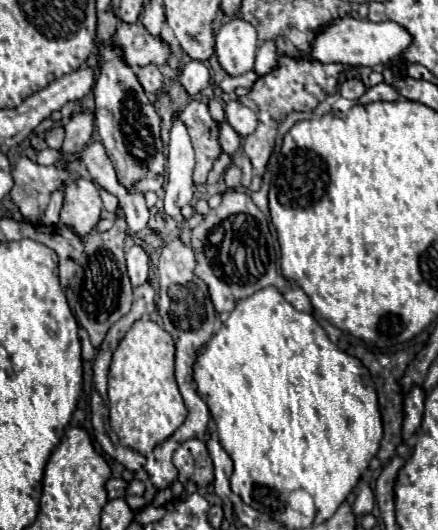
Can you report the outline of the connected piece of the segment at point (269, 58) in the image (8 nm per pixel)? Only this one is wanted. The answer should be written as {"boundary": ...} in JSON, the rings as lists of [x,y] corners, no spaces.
{"boundary":[[[266,40],[260,44],[258,48],[258,54],[256,54],[256,64],[254,64],[254,72],[258,76],[264,76],[268,72],[272,72],[274,68],[280,66],[280,58],[282,54],[278,52],[274,40]]]}

